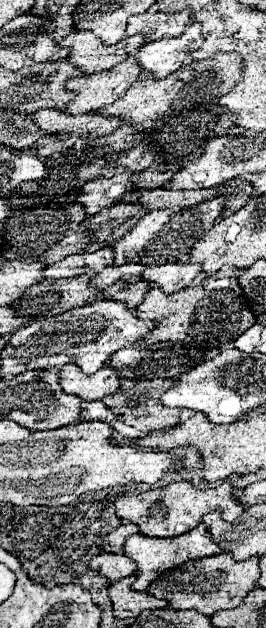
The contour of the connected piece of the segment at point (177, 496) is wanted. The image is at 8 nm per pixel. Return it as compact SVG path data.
M176 481L170 483L162 489L150 489L144 491L140 495L120 495L116 499L116 515L120 519L128 519L132 523L136 523L140 527L140 533L150 535L150 537L176 537L180 533L188 533L190 529L194 529L202 515L214 511L214 509L222 509L222 515L226 521L234 521L236 517L240 517L246 509L244 503L240 503L236 499L236 489L232 487L230 481L224 481L216 487L208 487L208 489L200 489L196 485L192 485L190 481Z

